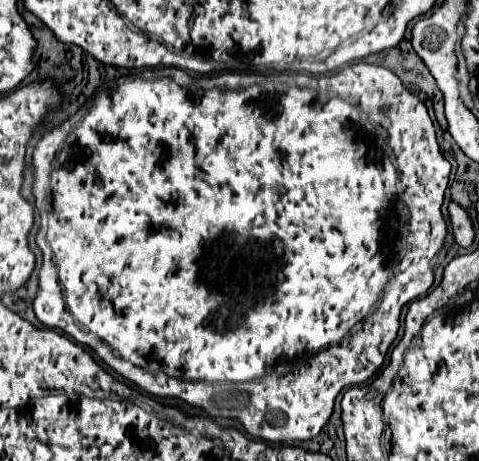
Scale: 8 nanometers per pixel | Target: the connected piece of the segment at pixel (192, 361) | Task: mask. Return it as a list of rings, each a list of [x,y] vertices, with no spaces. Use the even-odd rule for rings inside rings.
[[[351,64],[351,66],[347,66],[347,68],[345,68],[345,70],[343,70],[343,72],[341,72],[341,74],[337,74],[337,76],[333,76],[333,78],[339,78],[339,76],[341,76],[341,82],[335,82],[335,84],[333,84],[333,82],[331,82],[331,90],[337,90],[337,92],[339,92],[339,90],[351,90],[351,92],[355,92],[355,94],[351,94],[351,100],[343,100],[343,98],[339,98],[339,96],[333,96],[333,98],[331,98],[331,96],[329,96],[329,94],[325,94],[325,90],[311,90],[311,88],[307,88],[307,86],[299,86],[299,84],[297,84],[297,82],[299,82],[299,76],[285,76],[285,74],[269,74],[269,76],[263,76],[263,74],[223,74],[223,76],[215,76],[215,78],[191,78],[191,76],[189,76],[189,74],[185,74],[185,72],[181,72],[181,70],[175,70],[175,72],[171,72],[171,70],[157,70],[157,72],[155,72],[155,76],[149,76],[149,78],[141,78],[141,76],[139,76],[139,78],[129,78],[129,80],[125,80],[125,82],[121,82],[121,84],[115,84],[115,86],[113,86],[113,88],[111,88],[111,90],[109,90],[109,92],[105,92],[105,94],[101,94],[101,96],[97,96],[97,98],[95,98],[95,102],[93,102],[93,106],[91,106],[91,110],[89,110],[89,112],[87,112],[87,116],[85,116],[85,118],[83,118],[83,122],[81,122],[81,124],[79,124],[79,126],[77,126],[77,128],[75,128],[75,132],[73,132],[73,134],[71,134],[71,136],[69,136],[69,138],[67,138],[67,140],[65,140],[65,146],[63,146],[63,150],[61,150],[61,152],[59,152],[59,154],[57,154],[57,158],[59,158],[59,162],[57,162],[57,164],[55,164],[55,168],[52,168],[52,170],[51,170],[51,182],[49,182],[49,184],[48,184],[48,185],[47,185],[47,190],[51,190],[51,192],[47,192],[47,190],[39,190],[39,188],[35,188],[35,208],[36,208],[36,209],[37,209],[37,211],[39,211],[39,215],[40,215],[40,221],[41,221],[41,230],[39,230],[39,234],[37,234],[37,244],[39,244],[39,248],[41,248],[41,250],[43,250],[43,266],[41,266],[41,272],[39,272],[39,292],[37,292],[37,296],[35,296],[35,300],[33,300],[33,310],[35,310],[35,316],[37,316],[37,318],[39,318],[39,322],[41,322],[41,324],[45,324],[45,326],[49,326],[49,328],[55,328],[55,330],[61,330],[61,332],[65,332],[65,334],[69,334],[69,336],[71,336],[71,338],[73,338],[73,340],[77,340],[77,342],[79,342],[79,344],[85,344],[85,346],[89,346],[89,348],[93,348],[93,350],[95,350],[95,352],[97,352],[97,356],[99,356],[99,358],[101,358],[101,360],[103,360],[103,362],[105,362],[105,364],[109,364],[109,366],[111,366],[111,368],[113,368],[113,370],[115,370],[115,372],[119,372],[119,374],[121,374],[121,376],[123,376],[123,378],[127,378],[127,380],[131,380],[131,382],[133,382],[133,384],[137,384],[137,386],[139,386],[139,388],[143,388],[143,390],[147,390],[147,392],[151,392],[151,394],[157,394],[157,396],[177,396],[177,398],[181,398],[181,400],[185,400],[185,402],[187,402],[187,404],[191,404],[191,406],[197,406],[197,408],[203,408],[203,410],[205,410],[205,412],[207,412],[207,414],[209,414],[209,416],[213,416],[213,418],[215,418],[215,416],[225,416],[225,418],[237,418],[237,420],[239,420],[239,422],[241,422],[241,424],[243,424],[243,426],[245,426],[245,430],[247,430],[247,432],[249,432],[249,434],[251,434],[251,436],[253,436],[253,438],[261,438],[261,440],[269,440],[269,442],[283,442],[283,445],[291,445],[291,444],[294,444],[294,443],[296,443],[296,442],[301,442],[301,441],[305,441],[305,440],[309,440],[309,438],[315,438],[315,436],[317,436],[317,434],[319,434],[319,432],[321,432],[321,428],[323,428],[323,426],[325,426],[325,424],[327,424],[327,420],[329,420],[329,416],[331,416],[331,412],[333,412],[333,400],[335,400],[335,398],[337,398],[337,394],[339,394],[339,392],[341,392],[341,390],[343,390],[343,388],[345,388],[345,386],[355,386],[355,384],[363,384],[363,382],[365,382],[365,380],[369,380],[369,378],[371,378],[371,376],[373,376],[373,374],[375,374],[375,372],[377,372],[377,370],[379,370],[379,366],[381,366],[381,364],[383,364],[383,360],[385,360],[385,354],[387,354],[387,350],[389,350],[389,348],[391,348],[391,344],[393,344],[393,340],[395,340],[395,338],[397,338],[397,330],[399,330],[399,314],[401,314],[401,308],[403,308],[403,306],[405,306],[405,304],[409,304],[409,302],[413,302],[413,300],[417,300],[417,298],[421,298],[421,296],[425,296],[425,294],[427,294],[427,290],[429,290],[429,286],[431,286],[431,282],[433,282],[433,270],[431,270],[431,260],[433,260],[433,256],[435,256],[435,254],[437,254],[437,252],[439,252],[439,250],[441,250],[441,246],[443,246],[443,240],[445,240],[445,234],[447,234],[447,224],[445,224],[445,220],[443,220],[443,216],[441,216],[441,202],[443,202],[443,194],[445,194],[445,188],[447,188],[447,182],[449,182],[449,170],[451,170],[451,164],[449,164],[449,162],[447,162],[447,160],[445,160],[445,158],[443,158],[443,154],[441,154],[441,150],[439,150],[439,144],[437,144],[437,140],[435,140],[435,128],[433,128],[433,122],[431,122],[431,118],[429,118],[429,114],[427,114],[427,108],[425,108],[425,104],[423,104],[423,102],[421,102],[421,100],[419,100],[419,98],[417,98],[417,96],[413,96],[413,94],[411,94],[411,92],[409,92],[409,90],[407,90],[407,88],[405,88],[405,86],[403,86],[403,82],[401,82],[401,80],[399,80],[399,78],[397,78],[397,76],[395,76],[395,74],[393,74],[393,72],[391,72],[391,70],[387,70],[387,68],[383,68],[383,66],[375,66],[375,64]],[[397,170],[399,170],[399,186],[401,186],[401,188],[403,188],[403,200],[405,200],[405,202],[401,202],[401,194],[399,194],[399,192],[397,192]],[[357,322],[363,322],[363,324],[361,324],[361,328],[359,328],[359,332],[355,332],[355,334],[353,334],[353,332],[351,332],[351,330],[353,330],[353,326],[355,326],[355,324],[357,324]],[[257,384],[259,384],[259,386],[261,386],[261,388],[263,388],[263,390],[261,390],[261,394],[259,394],[259,392],[257,392]]]

